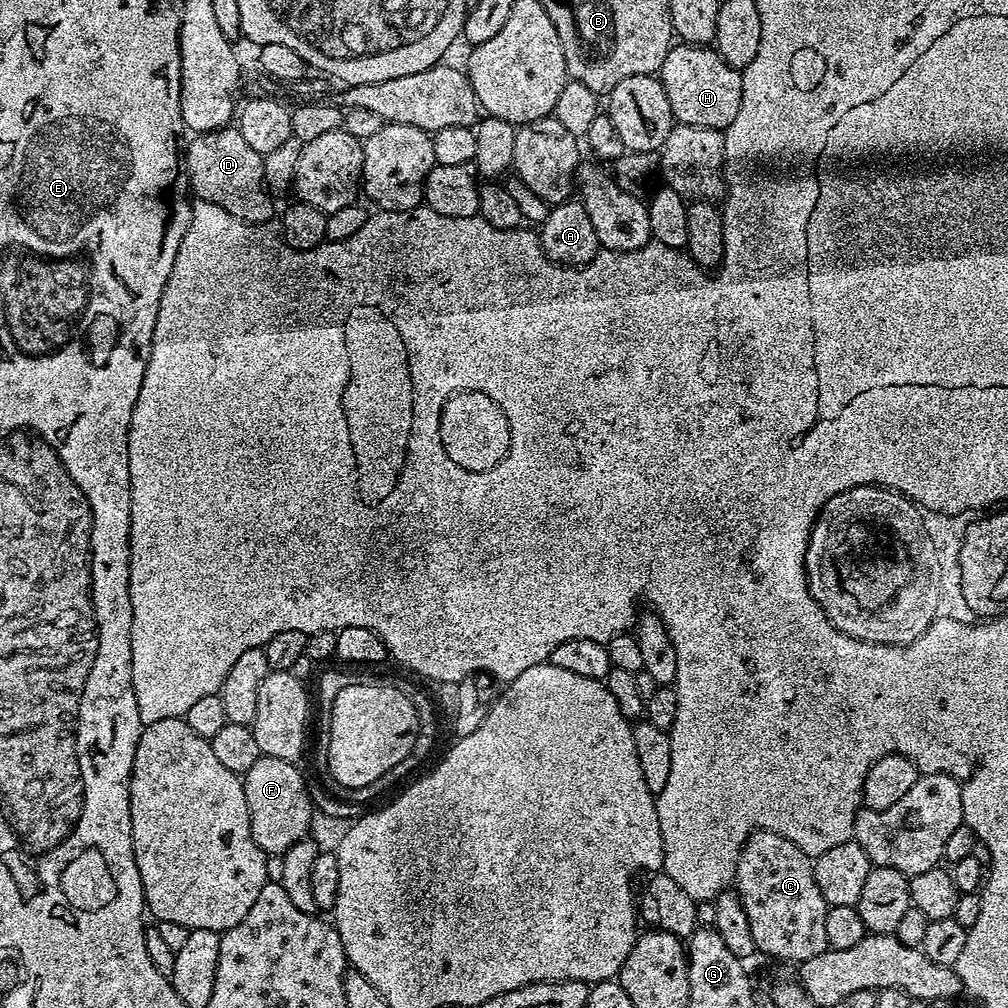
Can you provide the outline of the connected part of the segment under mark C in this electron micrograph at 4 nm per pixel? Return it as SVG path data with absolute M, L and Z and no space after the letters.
M754 832L744 843L736 863L734 890L746 910L746 918L750 918L750 934L754 934L754 942L761 953L778 960L803 962L828 951L826 914L830 905L822 898L822 890L818 890L812 866L813 861L803 850L777 832Z

